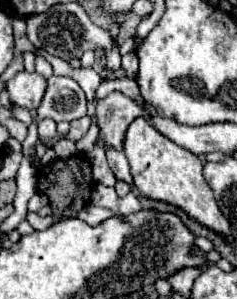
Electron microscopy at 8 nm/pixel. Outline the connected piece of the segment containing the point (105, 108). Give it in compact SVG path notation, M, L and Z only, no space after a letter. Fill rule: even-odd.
M114 91L96 103L96 123L100 127L98 145L104 149L122 151L128 125L144 115L144 111L134 103L134 99Z

